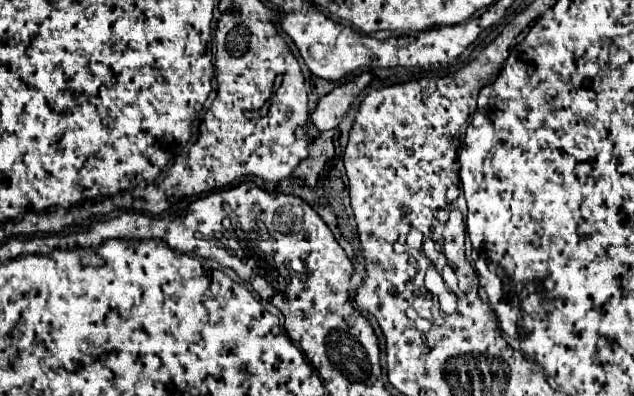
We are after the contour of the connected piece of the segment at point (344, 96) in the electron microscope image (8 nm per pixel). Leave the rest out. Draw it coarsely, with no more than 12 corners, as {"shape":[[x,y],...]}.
{"shape":[[360,73],[318,101],[310,119],[318,131],[338,127],[350,103],[372,79]]}

